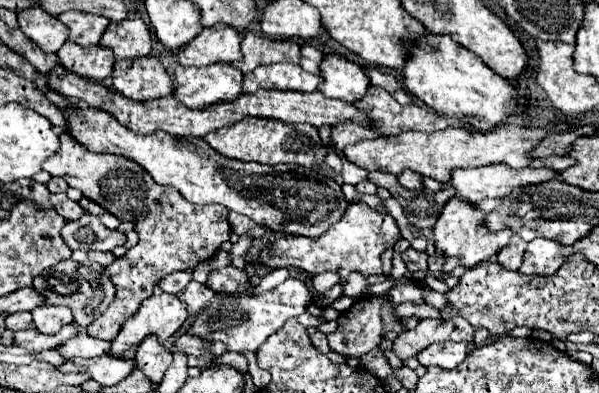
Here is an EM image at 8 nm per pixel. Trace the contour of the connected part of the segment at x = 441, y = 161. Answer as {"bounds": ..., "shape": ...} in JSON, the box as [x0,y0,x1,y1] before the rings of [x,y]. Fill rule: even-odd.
{"bounds":[344,126,546,182],"shape":[[[448,126],[438,132],[402,132],[398,136],[380,136],[374,140],[362,140],[352,146],[344,146],[344,158],[368,172],[380,170],[390,172],[394,176],[402,174],[404,170],[412,170],[416,174],[434,178],[438,182],[450,180],[452,168],[476,168],[488,166],[494,162],[506,164],[510,168],[526,168],[532,160],[528,158],[530,150],[546,138],[546,130],[542,128],[528,128],[528,126],[498,126],[490,132],[476,132],[462,126]],[[374,164],[374,166],[366,166]]]}

